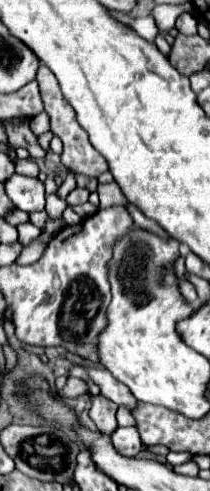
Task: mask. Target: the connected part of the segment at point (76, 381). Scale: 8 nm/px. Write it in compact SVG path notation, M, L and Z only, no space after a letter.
M68 378L68 382L66 382L66 386L62 388L62 390L58 390L58 396L62 396L62 398L78 398L78 396L82 396L84 392L86 392L88 388L86 388L86 384L80 380L80 378Z

